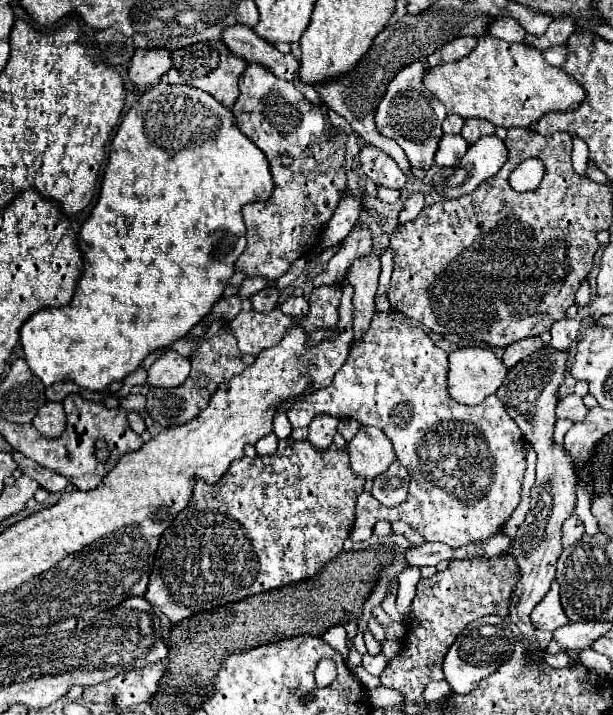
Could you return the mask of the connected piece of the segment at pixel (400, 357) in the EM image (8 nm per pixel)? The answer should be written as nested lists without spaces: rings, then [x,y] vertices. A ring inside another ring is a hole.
[[[401,312],[375,314],[371,328],[351,348],[347,362],[335,374],[333,382],[325,390],[315,390],[303,402],[295,404],[287,416],[293,428],[309,426],[317,414],[331,414],[337,418],[355,418],[363,424],[373,424],[385,430],[393,442],[399,462],[409,470],[411,484],[407,502],[397,508],[385,508],[369,492],[362,492],[355,506],[355,522],[350,538],[354,543],[366,541],[373,534],[377,520],[405,520],[417,534],[429,542],[443,542],[451,548],[459,548],[471,540],[483,540],[493,536],[513,514],[521,500],[525,462],[525,440],[515,420],[507,414],[497,396],[489,396],[477,406],[465,406],[455,402],[447,392],[449,352],[439,348],[425,328]]]

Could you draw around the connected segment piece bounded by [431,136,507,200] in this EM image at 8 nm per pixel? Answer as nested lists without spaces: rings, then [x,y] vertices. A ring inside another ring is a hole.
[[[481,136],[477,142],[473,142],[467,150],[467,154],[457,162],[457,168],[455,166],[449,166],[449,168],[439,168],[431,180],[431,186],[433,190],[451,200],[451,198],[461,198],[465,194],[471,194],[481,182],[485,182],[487,178],[495,176],[499,172],[499,168],[503,166],[503,162],[507,160],[507,148],[503,144],[503,140],[499,140],[497,136]]]

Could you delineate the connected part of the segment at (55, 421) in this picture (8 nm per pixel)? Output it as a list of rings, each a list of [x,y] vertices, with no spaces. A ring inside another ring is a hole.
[[[47,402],[43,408],[39,408],[39,412],[33,418],[33,426],[37,428],[37,432],[49,440],[59,438],[65,432],[65,412],[63,406],[59,402]]]

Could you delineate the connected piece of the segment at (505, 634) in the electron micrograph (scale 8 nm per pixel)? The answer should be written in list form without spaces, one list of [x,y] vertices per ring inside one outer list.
[[[487,614],[471,624],[465,626],[465,630],[457,636],[453,646],[449,648],[445,662],[443,662],[443,672],[445,680],[457,694],[469,694],[485,676],[497,670],[501,658],[503,662],[513,654],[513,630],[507,618]]]

